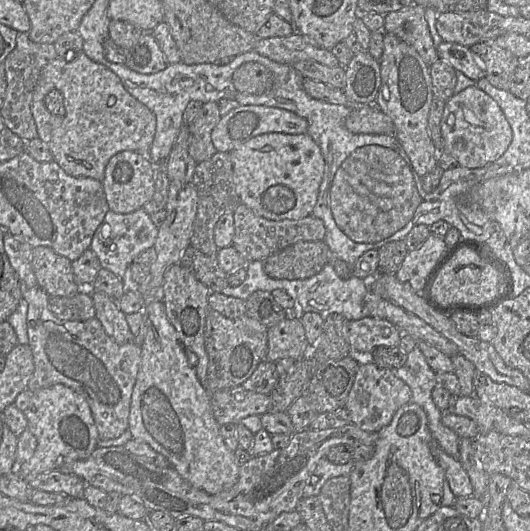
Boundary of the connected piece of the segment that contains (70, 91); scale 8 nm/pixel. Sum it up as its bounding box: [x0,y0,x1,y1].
[31,51,156,181]

